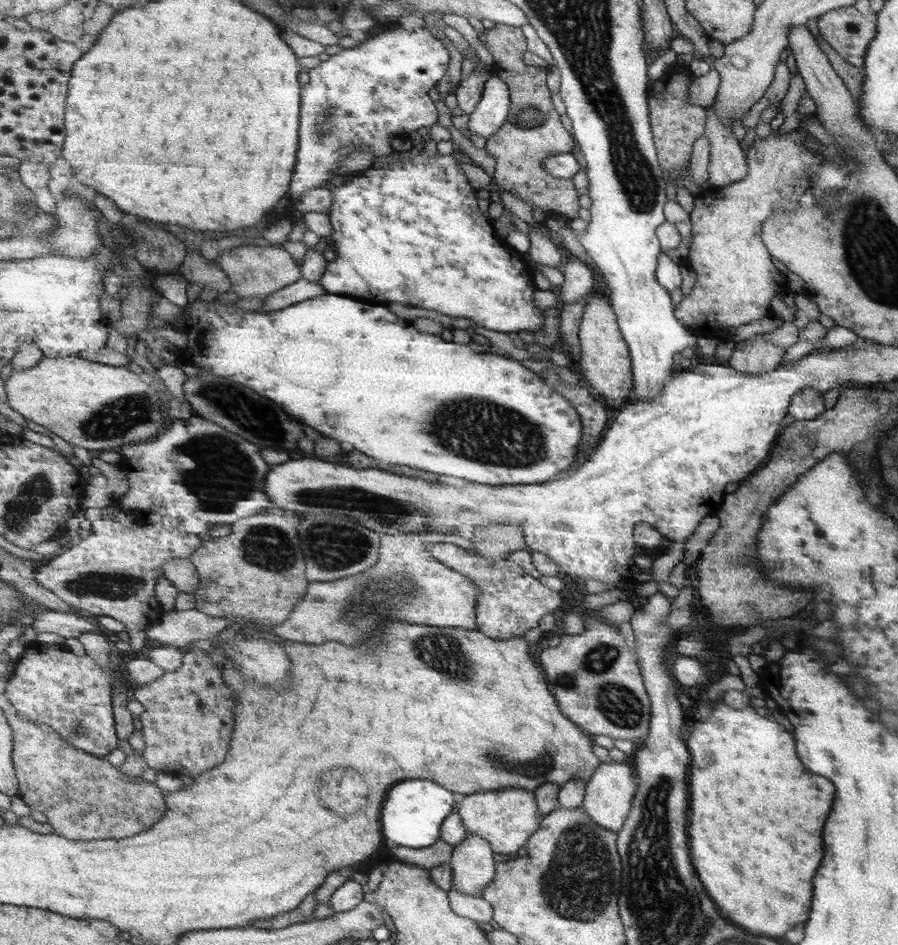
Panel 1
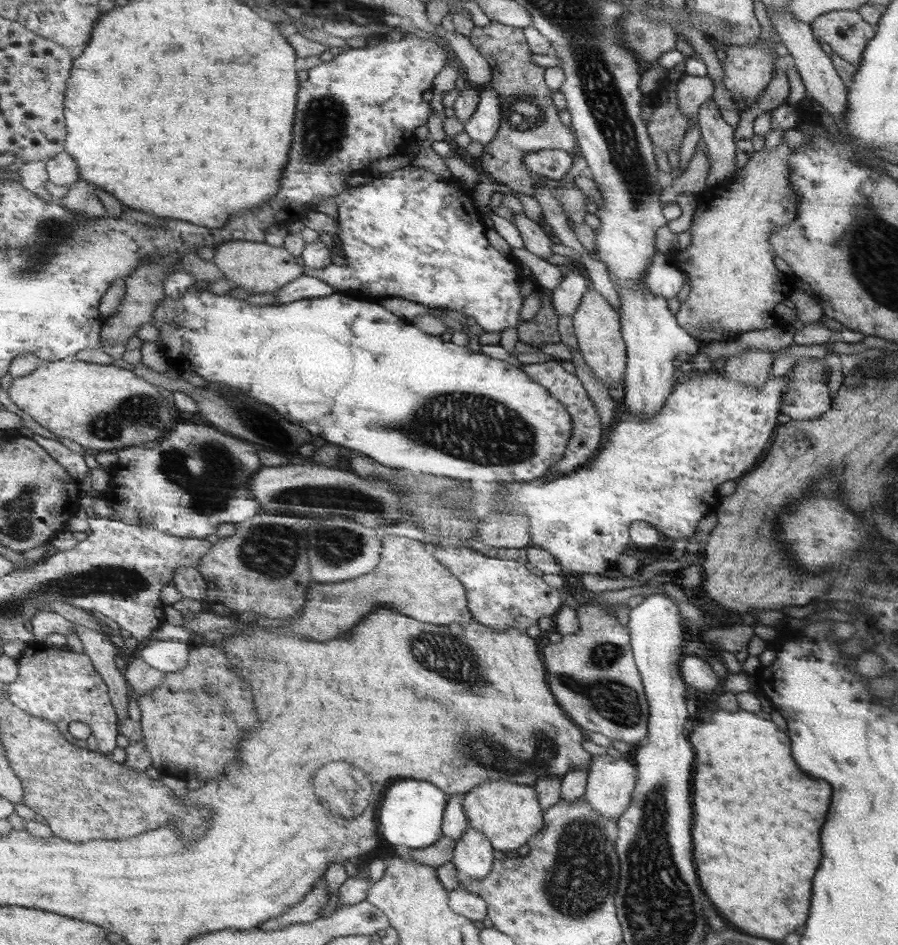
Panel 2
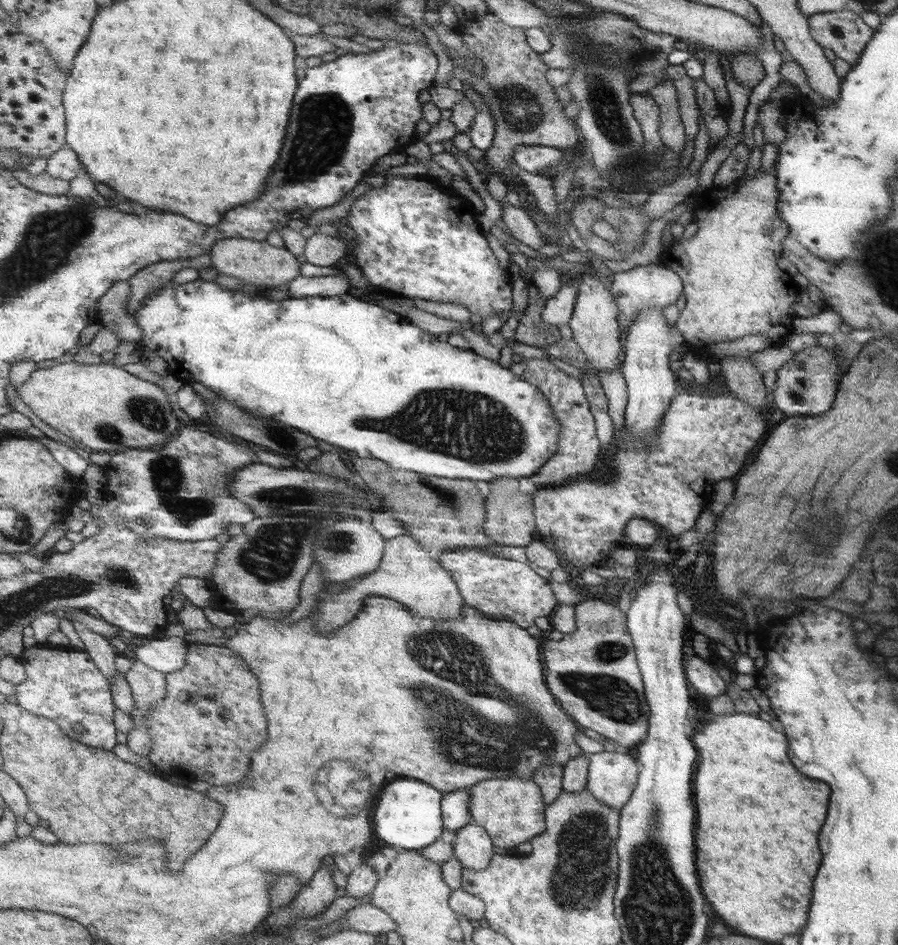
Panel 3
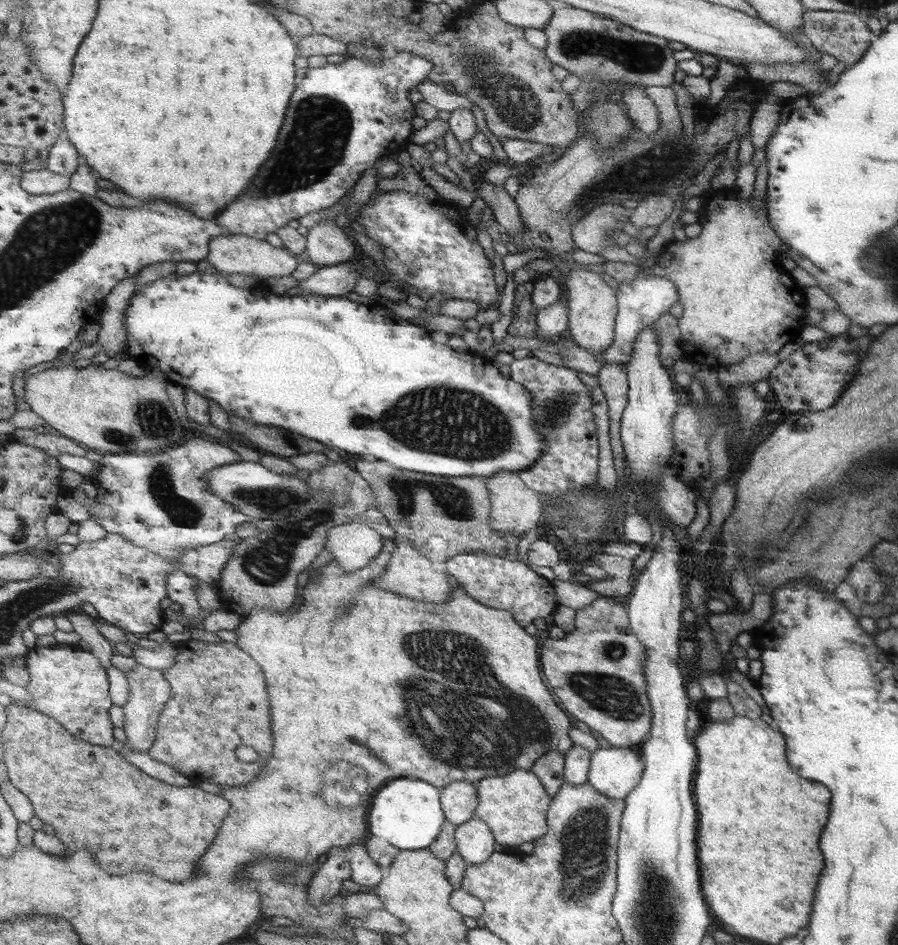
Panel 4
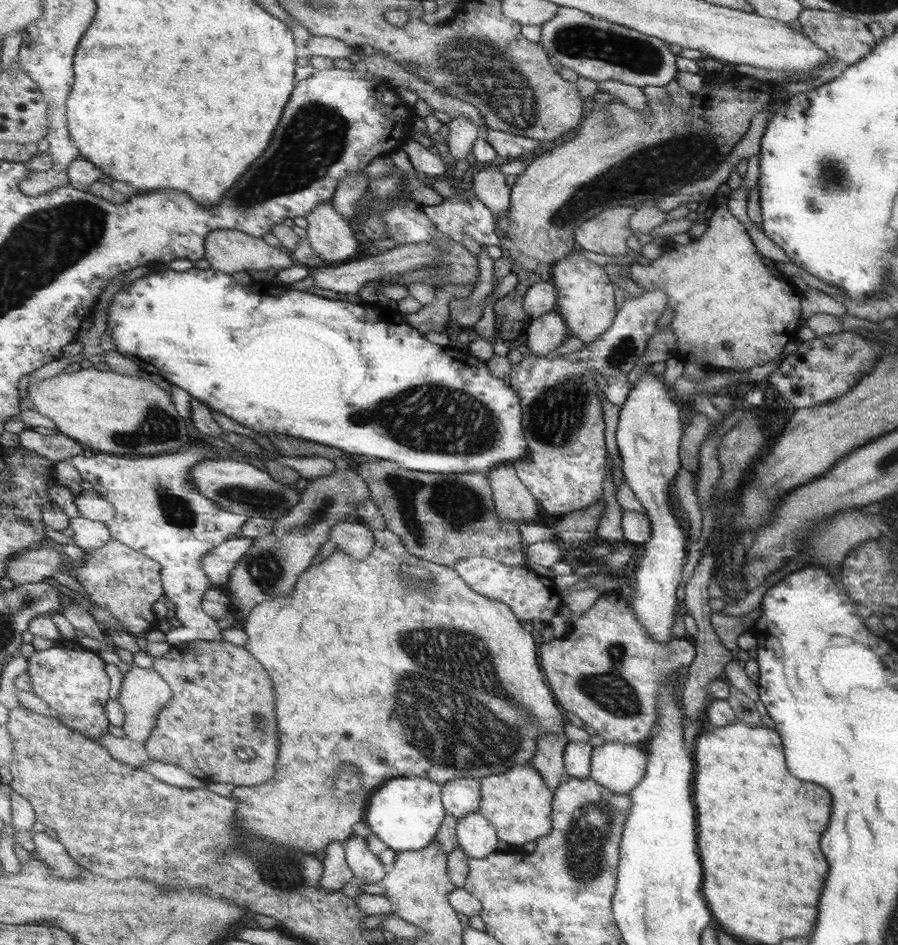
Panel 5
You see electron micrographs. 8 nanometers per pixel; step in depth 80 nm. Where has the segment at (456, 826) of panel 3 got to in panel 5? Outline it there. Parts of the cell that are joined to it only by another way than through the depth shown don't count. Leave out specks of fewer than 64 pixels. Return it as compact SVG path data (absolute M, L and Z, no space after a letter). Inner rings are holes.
M453 779L444 784L442 800L448 814L462 819L467 814L480 810L482 779Z

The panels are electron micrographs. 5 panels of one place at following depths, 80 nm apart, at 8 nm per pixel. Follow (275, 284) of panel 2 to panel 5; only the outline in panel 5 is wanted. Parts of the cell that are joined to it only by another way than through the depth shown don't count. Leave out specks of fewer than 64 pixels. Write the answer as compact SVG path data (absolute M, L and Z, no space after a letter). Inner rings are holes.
M212 230L211 234L207 235L205 248L206 260L211 266L230 275L235 272L267 270L267 268L282 271L297 264L290 252L282 252L279 248L267 244L264 238L257 238L240 230Z

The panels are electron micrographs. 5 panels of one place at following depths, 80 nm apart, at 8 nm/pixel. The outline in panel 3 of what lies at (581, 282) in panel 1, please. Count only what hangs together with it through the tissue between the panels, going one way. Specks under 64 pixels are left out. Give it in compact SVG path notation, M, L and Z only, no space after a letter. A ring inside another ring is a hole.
M562 284L561 288L544 302L541 309L541 320L557 329L564 324L568 324L575 295L576 284Z

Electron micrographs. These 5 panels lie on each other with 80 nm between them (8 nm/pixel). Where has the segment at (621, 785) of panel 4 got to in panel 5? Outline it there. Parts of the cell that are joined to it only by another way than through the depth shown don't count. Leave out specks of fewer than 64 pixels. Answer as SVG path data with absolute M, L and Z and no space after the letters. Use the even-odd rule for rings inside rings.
M604 742L592 748L589 777L611 793L628 793L644 778L645 762L645 752L635 744Z

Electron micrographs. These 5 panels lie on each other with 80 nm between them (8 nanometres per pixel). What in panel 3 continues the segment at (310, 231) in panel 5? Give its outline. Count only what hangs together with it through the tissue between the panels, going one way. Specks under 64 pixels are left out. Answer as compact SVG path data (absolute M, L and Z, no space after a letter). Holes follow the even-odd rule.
M316 230L316 233L308 238L305 254L302 260L324 267L335 267L339 260L343 260L349 254L351 246L347 246L341 238L328 236Z

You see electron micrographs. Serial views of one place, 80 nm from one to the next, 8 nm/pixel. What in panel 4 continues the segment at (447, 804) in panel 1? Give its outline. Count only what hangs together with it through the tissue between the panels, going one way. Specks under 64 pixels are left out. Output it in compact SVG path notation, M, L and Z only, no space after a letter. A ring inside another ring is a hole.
M410 778L393 780L377 794L377 800L373 800L373 808L369 813L370 834L384 838L400 851L431 848L448 819L442 807L443 791L429 781Z

